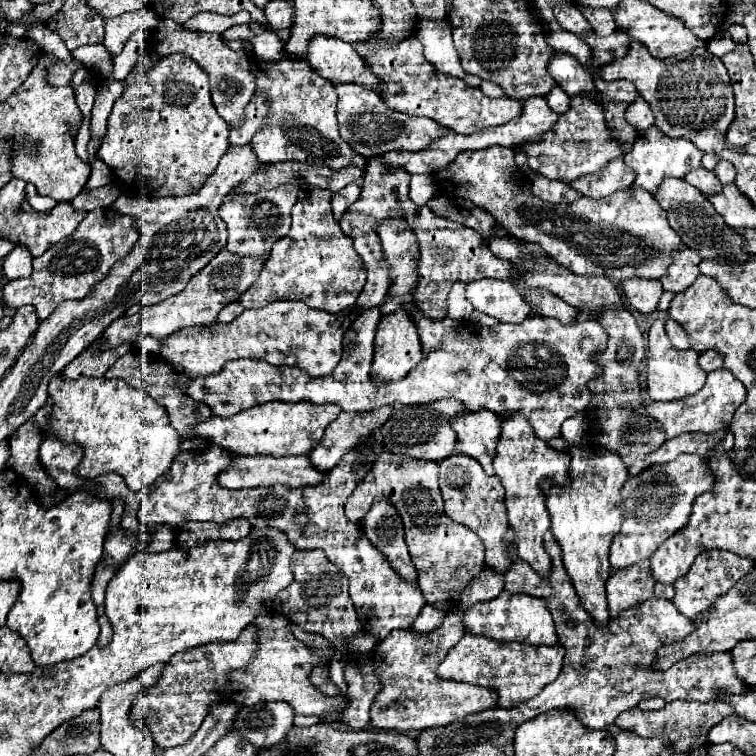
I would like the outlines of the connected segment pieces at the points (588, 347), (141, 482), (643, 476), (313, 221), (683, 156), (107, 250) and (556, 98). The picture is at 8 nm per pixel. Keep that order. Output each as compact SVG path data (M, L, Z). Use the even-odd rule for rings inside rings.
M415 306L415 322L419 326L419 336L423 344L423 360L403 382L387 382L387 386L375 386L371 382L371 362L373 362L373 336L379 324L379 308L371 308L363 312L351 326L351 330L343 338L343 358L339 366L327 374L327 378L307 376L295 366L273 366L263 360L233 360L223 366L219 374L203 376L203 378L187 378L179 366L171 366L175 374L177 386L193 400L207 404L213 414L221 418L229 418L241 410L281 400L281 402L299 402L307 400L313 404L337 404L345 412L371 412L379 410L379 406L409 406L409 404L431 404L441 398L455 398L465 404L467 410L481 410L487 408L501 416L511 416L521 412L533 426L535 434L541 440L551 440L561 436L561 424L583 412L591 402L591 392L587 390L587 382L601 374L601 366L591 362L591 354L605 348L607 334L599 322L587 320L575 326L563 326L555 318L541 318L529 316L523 324L503 324L491 328L475 328L467 322L457 322L451 318L443 318L443 322L431 322L431 318L423 318L423 312Z
M57 374L49 382L49 396L55 406L47 436L83 446L85 456L77 468L79 476L97 478L117 472L131 490L145 490L157 476L171 468L173 458L179 454L181 440L169 424L167 410L147 392L129 386L125 380L79 378L65 382Z
M681 454L673 462L651 466L637 476L631 476L623 484L623 526L611 542L611 566L625 568L639 560L651 558L651 554L689 520L691 506L699 494L709 490L715 478L707 462L695 454Z
M303 184L299 188L299 200L293 206L291 230L289 230L289 234L285 238L275 242L275 246L271 248L267 266L263 266L259 278L239 298L243 308L263 308L263 306L267 306L267 304L271 304L275 300L301 300L301 302L305 302L311 308L335 314L335 312L341 312L341 310L345 310L345 308L355 304L357 296L363 290L367 274L363 270L363 260L353 250L353 242L341 232L339 222L333 218L331 196L333 196L331 190L323 190L319 186Z
M651 126L651 128L637 134L633 150L629 154L625 154L625 164L629 164L637 172L633 188L643 188L653 194L659 188L659 184L663 182L663 178L667 178L667 176L683 178L683 174L687 174L689 170L703 166L703 162L701 162L703 154L705 152L695 148L689 140L669 138L663 132L659 132L655 126Z
M97 208L87 212L77 230L51 246L43 256L33 258L33 272L29 278L9 280L3 288L3 300L9 308L19 308L25 304L35 306L39 320L45 320L53 310L65 300L85 298L93 284L103 280L117 260L123 260L137 242L135 218L119 214L111 208Z
M555 86L555 90L551 90L551 94L545 96L545 100L551 106L551 110L555 110L555 114L565 114L571 98L563 90L559 90L559 86Z

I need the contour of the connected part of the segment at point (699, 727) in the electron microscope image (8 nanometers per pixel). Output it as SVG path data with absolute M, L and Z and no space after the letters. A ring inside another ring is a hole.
M677 700L677 702L671 702L667 704L663 710L657 710L657 712L643 712L639 708L631 708L631 710L625 710L623 714L617 716L617 726L621 730L629 730L629 732L635 732L639 736L645 736L645 738L667 738L669 742L675 742L679 738L685 738L685 736L707 736L709 730L721 722L725 716L729 716L733 710L727 702L719 702L719 700L711 700L711 702L685 702L685 700Z

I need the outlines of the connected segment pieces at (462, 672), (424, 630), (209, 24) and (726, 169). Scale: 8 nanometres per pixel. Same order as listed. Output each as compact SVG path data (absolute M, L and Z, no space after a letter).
M465 634L443 658L437 668L437 676L443 680L477 684L497 692L499 708L515 708L521 702L537 696L543 686L553 682L563 666L565 648L561 644L555 646L529 646L517 642L497 642L487 640L483 636Z
M427 604L427 606L423 606L419 618L413 622L411 630L415 634L429 634L431 630L435 630L435 628L439 628L443 624L443 618L445 618L443 610L437 610L431 604Z
M199 14L195 18L191 18L191 22L185 22L183 28L185 30L199 30L199 32L219 32L223 34L225 30L229 30L239 22L241 14L237 16L219 16L219 14Z
M721 160L721 162L715 166L715 174L719 176L719 180L721 180L723 184L735 180L735 168L733 168L729 162L725 162L725 160Z

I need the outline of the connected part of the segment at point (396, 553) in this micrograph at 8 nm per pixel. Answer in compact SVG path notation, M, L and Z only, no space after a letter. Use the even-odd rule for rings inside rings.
M377 498L363 518L363 532L375 548L379 548L391 566L407 580L417 580L415 566L409 558L403 534L403 522L389 498Z

